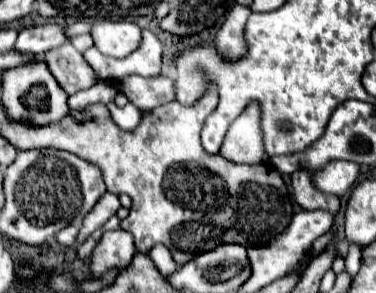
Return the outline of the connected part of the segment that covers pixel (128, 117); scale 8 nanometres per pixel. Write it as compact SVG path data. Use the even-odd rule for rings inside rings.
M110 101L108 109L110 109L110 115L112 115L112 121L120 129L132 131L140 123L140 109L134 107L134 105L130 105L130 103L126 107L118 107L114 101Z

